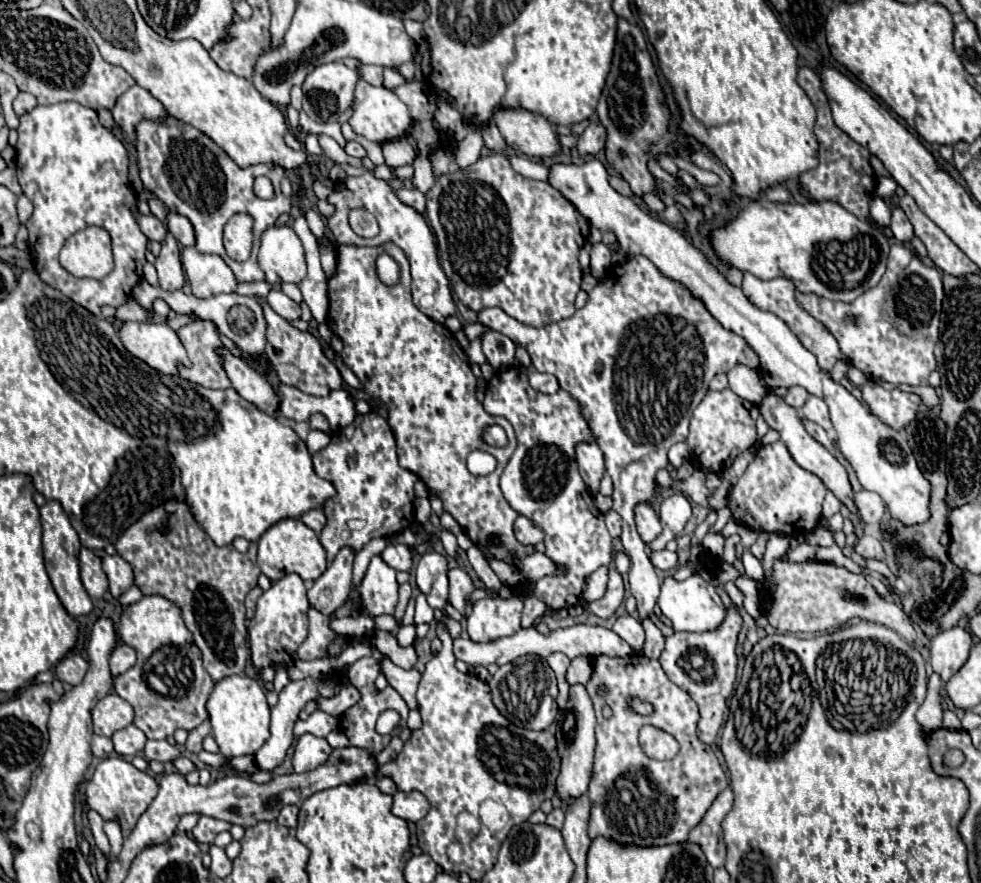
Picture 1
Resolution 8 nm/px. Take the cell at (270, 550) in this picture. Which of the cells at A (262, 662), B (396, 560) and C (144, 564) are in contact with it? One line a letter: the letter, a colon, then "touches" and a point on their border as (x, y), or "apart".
A: touches (288, 574)
B: apart
C: touches (256, 558)

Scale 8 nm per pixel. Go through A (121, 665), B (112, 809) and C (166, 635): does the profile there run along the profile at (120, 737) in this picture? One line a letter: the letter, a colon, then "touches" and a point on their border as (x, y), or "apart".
A: apart
B: touches (121, 755)
C: touches (141, 730)

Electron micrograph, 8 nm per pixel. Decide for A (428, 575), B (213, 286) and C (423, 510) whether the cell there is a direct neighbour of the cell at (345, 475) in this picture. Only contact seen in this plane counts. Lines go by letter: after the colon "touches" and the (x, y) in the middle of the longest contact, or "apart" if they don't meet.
A: apart
B: apart
C: touches (413, 510)

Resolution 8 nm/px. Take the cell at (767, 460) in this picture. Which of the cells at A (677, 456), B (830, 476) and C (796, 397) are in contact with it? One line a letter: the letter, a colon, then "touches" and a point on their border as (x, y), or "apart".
A: apart
B: touches (801, 466)
C: apart

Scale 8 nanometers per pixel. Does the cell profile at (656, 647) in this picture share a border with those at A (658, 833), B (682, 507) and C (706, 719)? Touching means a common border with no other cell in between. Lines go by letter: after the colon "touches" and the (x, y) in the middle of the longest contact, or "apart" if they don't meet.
A: touches (649, 657)
B: apart
C: touches (663, 648)

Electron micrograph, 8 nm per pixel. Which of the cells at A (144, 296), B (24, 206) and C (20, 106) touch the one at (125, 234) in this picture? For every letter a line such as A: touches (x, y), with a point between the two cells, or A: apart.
A: touches (133, 288)
B: touches (31, 204)
C: touches (28, 112)

